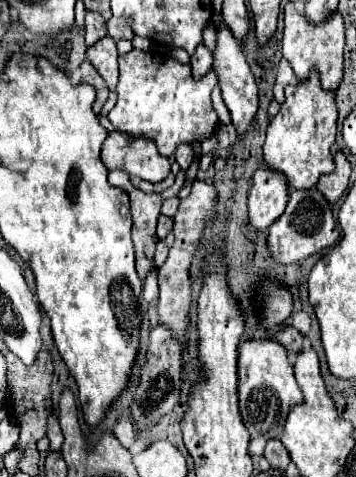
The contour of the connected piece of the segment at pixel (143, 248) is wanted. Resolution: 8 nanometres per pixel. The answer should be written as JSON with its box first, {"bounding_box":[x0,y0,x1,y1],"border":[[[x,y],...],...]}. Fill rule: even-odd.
{"bounding_box":[108,169,184,279],"border":[[[112,169],[108,179],[110,179],[112,185],[124,189],[128,193],[128,197],[130,197],[130,213],[132,213],[132,221],[134,221],[134,225],[132,225],[132,243],[134,243],[134,255],[136,255],[136,269],[138,269],[140,279],[144,279],[146,273],[150,269],[154,269],[154,247],[156,247],[156,241],[158,241],[158,237],[156,237],[156,221],[158,221],[158,215],[160,215],[160,205],[162,205],[164,199],[170,199],[170,197],[178,195],[178,191],[180,191],[180,187],[184,183],[184,171],[180,171],[176,175],[176,183],[170,189],[166,189],[164,193],[152,193],[152,195],[136,189],[130,183],[128,173],[122,173],[118,169]]]}

